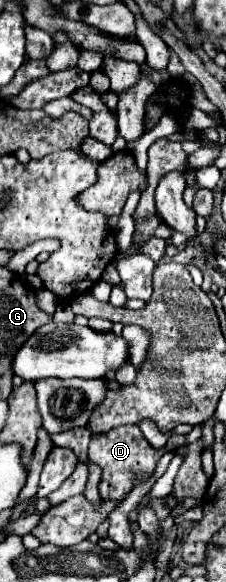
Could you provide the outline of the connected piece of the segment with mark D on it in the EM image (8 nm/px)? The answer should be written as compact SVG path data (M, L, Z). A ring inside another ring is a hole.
M124 425L124 427L114 427L106 435L92 439L90 441L90 461L98 463L102 469L102 479L100 479L100 497L102 499L126 499L126 495L140 483L152 477L160 457L168 451L174 451L178 445L168 443L166 447L152 447L146 437L140 433L136 425Z

